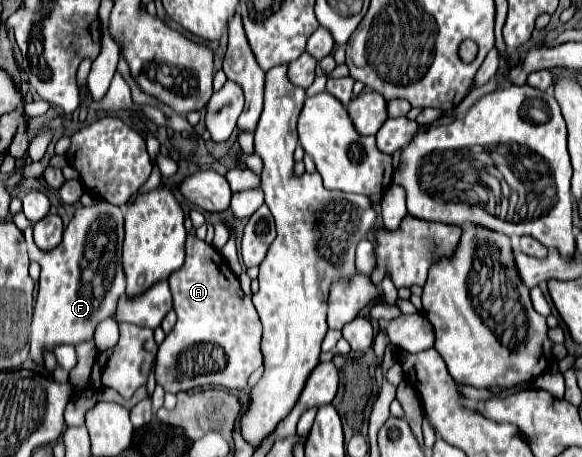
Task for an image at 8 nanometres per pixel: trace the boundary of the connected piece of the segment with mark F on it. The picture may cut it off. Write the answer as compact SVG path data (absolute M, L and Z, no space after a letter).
M104 201L76 209L64 229L62 243L52 251L40 251L34 245L32 230L28 227L23 231L29 259L40 265L38 297L30 327L30 359L42 365L42 349L92 339L96 325L114 313L118 297L126 291L122 271L124 213Z

